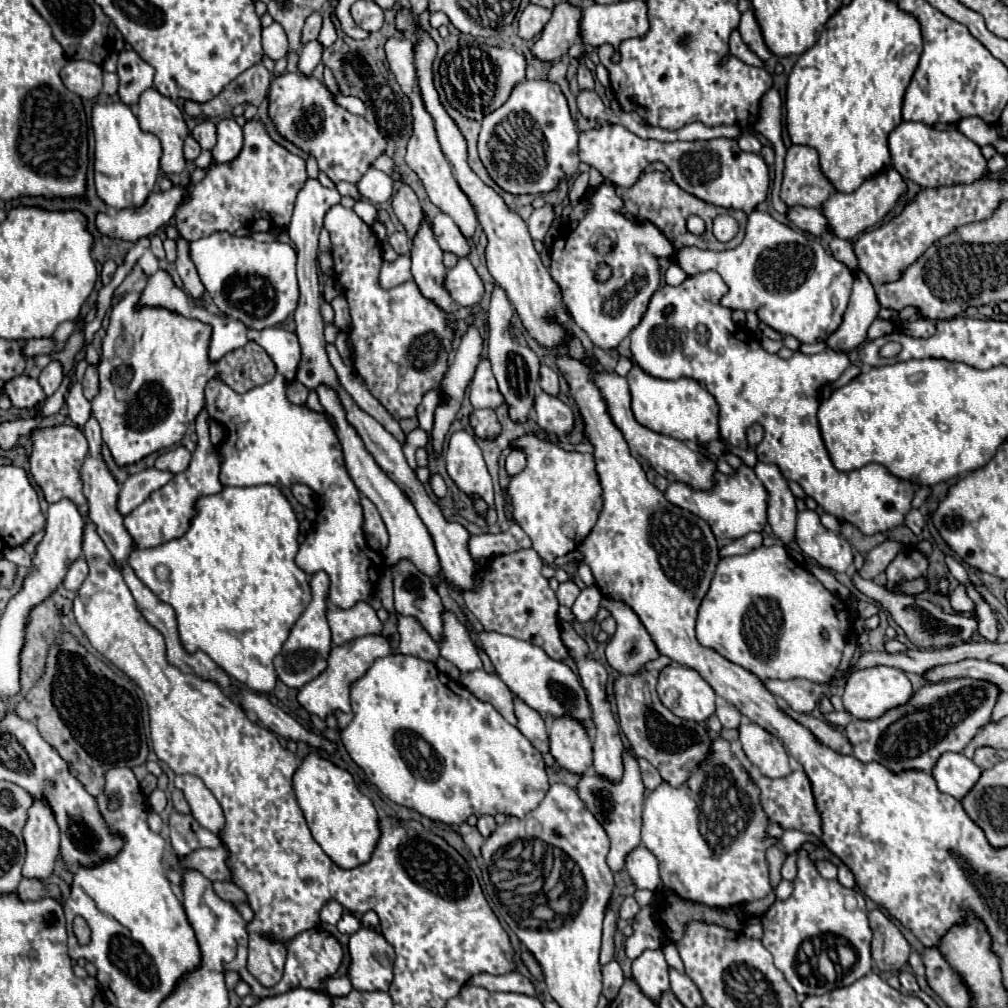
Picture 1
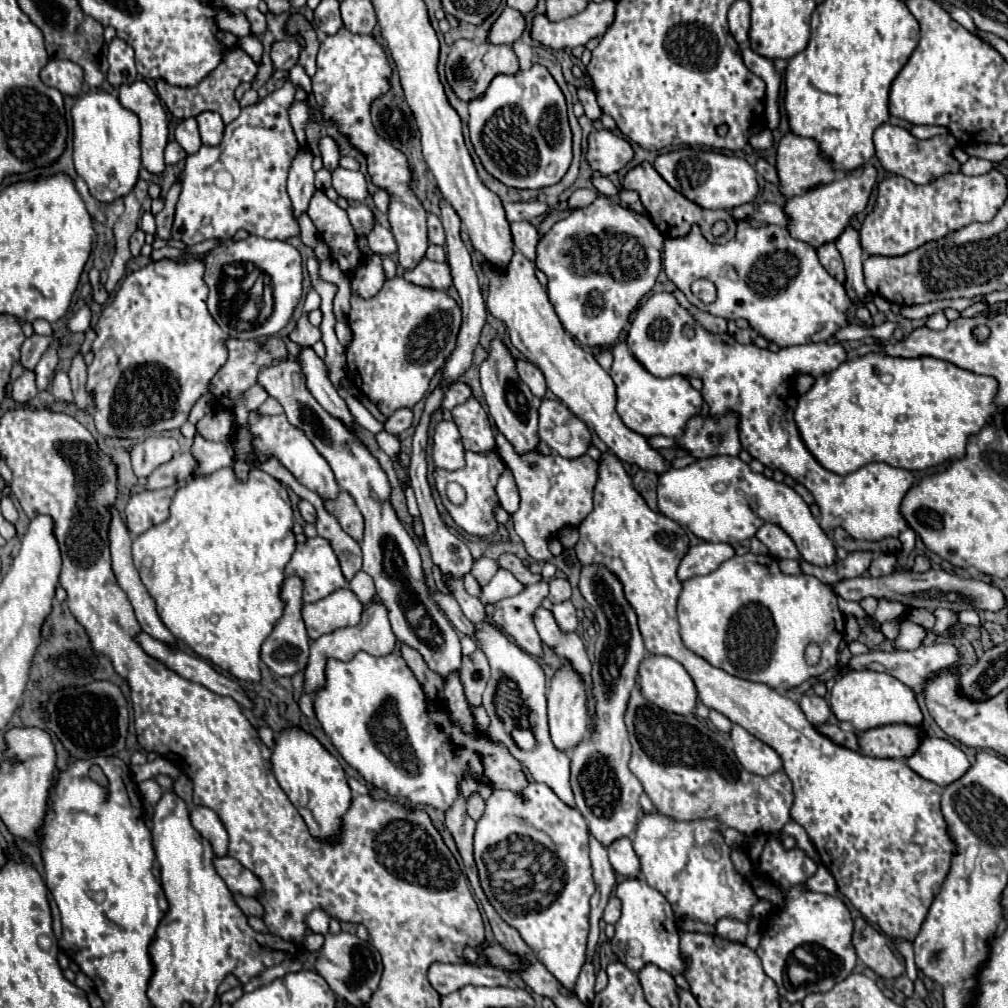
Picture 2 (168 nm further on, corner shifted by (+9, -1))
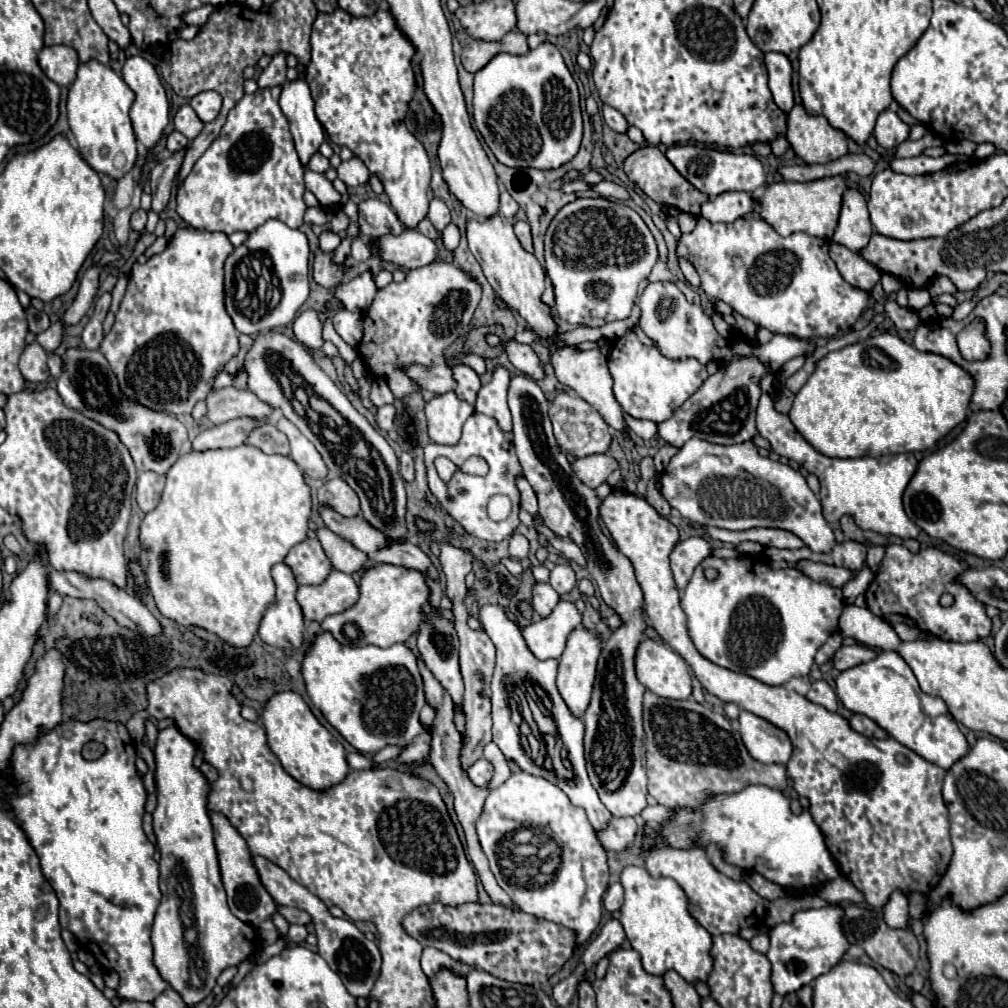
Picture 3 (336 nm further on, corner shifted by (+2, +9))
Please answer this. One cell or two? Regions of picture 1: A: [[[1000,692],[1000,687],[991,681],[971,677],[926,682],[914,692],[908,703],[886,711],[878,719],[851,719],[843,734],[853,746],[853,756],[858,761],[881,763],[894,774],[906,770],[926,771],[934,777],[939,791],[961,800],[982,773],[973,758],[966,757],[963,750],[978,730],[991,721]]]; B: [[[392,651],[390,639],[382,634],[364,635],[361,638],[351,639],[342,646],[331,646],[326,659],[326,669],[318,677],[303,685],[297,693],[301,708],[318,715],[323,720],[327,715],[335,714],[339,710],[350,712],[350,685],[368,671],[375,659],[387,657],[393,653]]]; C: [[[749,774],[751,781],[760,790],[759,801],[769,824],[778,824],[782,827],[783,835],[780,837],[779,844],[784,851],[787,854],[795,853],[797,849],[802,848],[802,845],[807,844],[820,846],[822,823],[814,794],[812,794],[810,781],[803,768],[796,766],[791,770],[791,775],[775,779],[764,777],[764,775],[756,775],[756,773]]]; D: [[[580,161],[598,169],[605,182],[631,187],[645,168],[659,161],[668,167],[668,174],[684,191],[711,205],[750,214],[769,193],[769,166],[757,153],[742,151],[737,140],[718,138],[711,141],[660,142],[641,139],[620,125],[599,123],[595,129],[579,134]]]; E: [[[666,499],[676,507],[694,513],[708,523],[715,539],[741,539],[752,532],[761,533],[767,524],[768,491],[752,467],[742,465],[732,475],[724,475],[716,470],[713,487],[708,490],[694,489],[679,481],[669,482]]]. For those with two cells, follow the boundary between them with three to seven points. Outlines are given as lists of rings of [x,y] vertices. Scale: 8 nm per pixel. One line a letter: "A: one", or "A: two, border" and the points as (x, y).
A: two, border (962, 752), (946, 750), (935, 761), (931, 772)
B: one
C: two, border (783, 830), (795, 828), (807, 833), (813, 833), (819, 838)
D: one
E: one

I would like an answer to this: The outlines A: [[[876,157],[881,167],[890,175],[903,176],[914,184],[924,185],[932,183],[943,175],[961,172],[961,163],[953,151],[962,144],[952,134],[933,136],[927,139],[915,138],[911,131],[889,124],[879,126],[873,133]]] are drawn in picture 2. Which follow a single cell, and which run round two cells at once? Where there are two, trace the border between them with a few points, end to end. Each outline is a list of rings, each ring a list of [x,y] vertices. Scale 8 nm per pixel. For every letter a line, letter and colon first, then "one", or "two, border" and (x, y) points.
A: one

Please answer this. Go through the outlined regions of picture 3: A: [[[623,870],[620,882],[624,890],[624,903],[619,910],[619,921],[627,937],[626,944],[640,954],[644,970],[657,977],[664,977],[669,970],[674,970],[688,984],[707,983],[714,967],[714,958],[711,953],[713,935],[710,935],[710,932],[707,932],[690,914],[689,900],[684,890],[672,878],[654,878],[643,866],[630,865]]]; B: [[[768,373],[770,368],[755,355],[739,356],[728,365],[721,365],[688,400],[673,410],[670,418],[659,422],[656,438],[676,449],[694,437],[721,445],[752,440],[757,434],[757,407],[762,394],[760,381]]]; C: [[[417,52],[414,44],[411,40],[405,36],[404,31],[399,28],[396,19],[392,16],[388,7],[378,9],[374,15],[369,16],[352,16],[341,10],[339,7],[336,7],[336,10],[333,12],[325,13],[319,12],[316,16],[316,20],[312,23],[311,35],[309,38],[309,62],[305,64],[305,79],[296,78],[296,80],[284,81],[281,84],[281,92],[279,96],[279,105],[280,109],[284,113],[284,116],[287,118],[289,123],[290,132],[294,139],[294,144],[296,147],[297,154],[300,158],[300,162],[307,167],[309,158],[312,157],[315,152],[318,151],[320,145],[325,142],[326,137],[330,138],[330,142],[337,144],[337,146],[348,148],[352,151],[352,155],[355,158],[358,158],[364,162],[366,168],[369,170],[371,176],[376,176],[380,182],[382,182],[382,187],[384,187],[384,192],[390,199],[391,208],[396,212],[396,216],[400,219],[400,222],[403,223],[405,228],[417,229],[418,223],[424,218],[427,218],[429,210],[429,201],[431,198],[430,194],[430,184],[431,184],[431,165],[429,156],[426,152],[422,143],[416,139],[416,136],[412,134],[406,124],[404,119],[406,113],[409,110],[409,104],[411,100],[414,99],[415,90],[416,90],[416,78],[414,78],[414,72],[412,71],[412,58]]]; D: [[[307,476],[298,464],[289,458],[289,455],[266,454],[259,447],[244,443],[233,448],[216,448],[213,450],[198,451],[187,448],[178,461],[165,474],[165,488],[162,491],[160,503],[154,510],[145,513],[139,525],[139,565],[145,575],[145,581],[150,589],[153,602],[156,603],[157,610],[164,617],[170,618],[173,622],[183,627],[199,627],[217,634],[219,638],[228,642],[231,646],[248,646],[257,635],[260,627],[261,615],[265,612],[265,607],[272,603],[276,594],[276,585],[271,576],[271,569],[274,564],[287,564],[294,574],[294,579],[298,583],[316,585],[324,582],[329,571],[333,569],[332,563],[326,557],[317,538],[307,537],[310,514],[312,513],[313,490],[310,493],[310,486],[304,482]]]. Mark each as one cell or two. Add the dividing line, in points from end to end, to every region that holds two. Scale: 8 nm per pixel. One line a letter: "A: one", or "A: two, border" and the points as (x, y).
A: one
B: one
C: two, border (305, 78), (313, 101), (315, 117), (326, 136)
D: two, border (307, 537), (289, 551), (283, 562)

